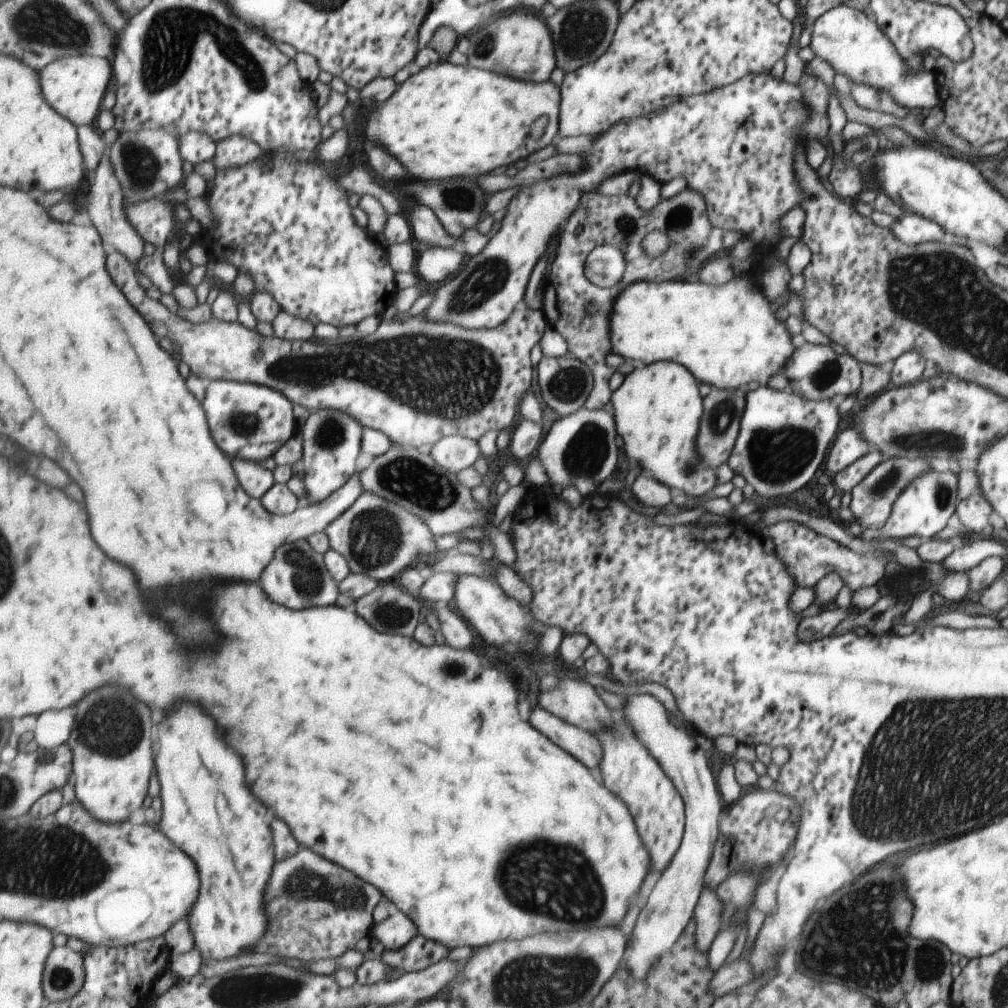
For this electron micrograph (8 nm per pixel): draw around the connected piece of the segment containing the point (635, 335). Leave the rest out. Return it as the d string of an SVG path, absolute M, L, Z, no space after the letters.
M747 273L745 277L735 277L729 282L721 285L703 284L703 282L677 282L677 280L652 282L637 281L625 286L613 300L613 308L609 314L609 346L611 352L623 357L624 359L637 360L642 365L649 365L658 361L670 361L681 364L683 368L687 368L693 374L696 380L701 383L710 385L716 389L738 389L739 386L749 384L756 381L759 386L765 386L768 380L777 373L777 371L785 368L785 362L791 358L789 354L793 354L795 350L791 348L791 337L785 327L785 322L777 319L775 314L776 308L773 304L769 304L769 300L765 298L765 294L761 292L761 288L755 284L753 277Z

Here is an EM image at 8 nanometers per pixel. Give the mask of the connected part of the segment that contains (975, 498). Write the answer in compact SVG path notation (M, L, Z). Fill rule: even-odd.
M975 490L973 494L959 501L955 514L961 527L970 531L974 538L990 538L992 527L989 524L989 514L991 512L992 507L987 500Z

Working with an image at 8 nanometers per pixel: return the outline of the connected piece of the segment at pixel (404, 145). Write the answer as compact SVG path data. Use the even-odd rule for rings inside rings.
M440 61L437 65L429 66L428 68L421 69L418 74L410 76L405 82L402 83L399 90L395 91L385 102L378 105L371 114L367 117L364 130L365 138L371 140L372 145L375 144L375 148L381 148L379 142L383 144L383 148L387 150L387 154L395 156L399 162L403 162L403 166L407 166L407 170L411 176L419 178L419 180L449 180L449 178L477 178L485 172L491 172L499 166L509 166L513 162L519 162L519 160L525 160L528 156L531 156L534 152L539 152L543 148L547 148L555 136L560 134L560 107L561 107L561 90L559 86L555 86L551 80L549 82L541 82L541 84L535 84L535 82L525 82L525 80L517 80L517 78L511 78L511 76L505 76L505 74L497 74L497 72L487 72L487 70L479 69L467 66L453 65L448 61ZM537 122L541 124L539 130L535 130Z

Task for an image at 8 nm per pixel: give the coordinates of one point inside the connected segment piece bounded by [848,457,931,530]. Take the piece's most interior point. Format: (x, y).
(871, 499)

